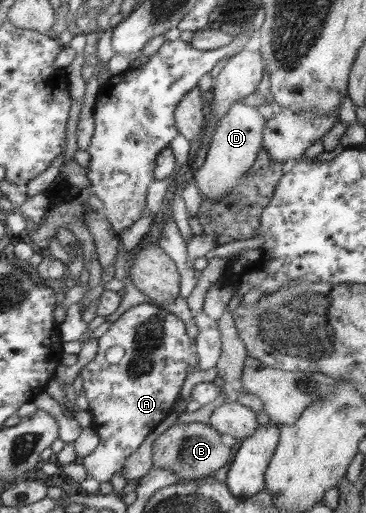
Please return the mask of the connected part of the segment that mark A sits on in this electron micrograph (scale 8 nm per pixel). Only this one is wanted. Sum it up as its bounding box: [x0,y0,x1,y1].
[81,303,200,483]

